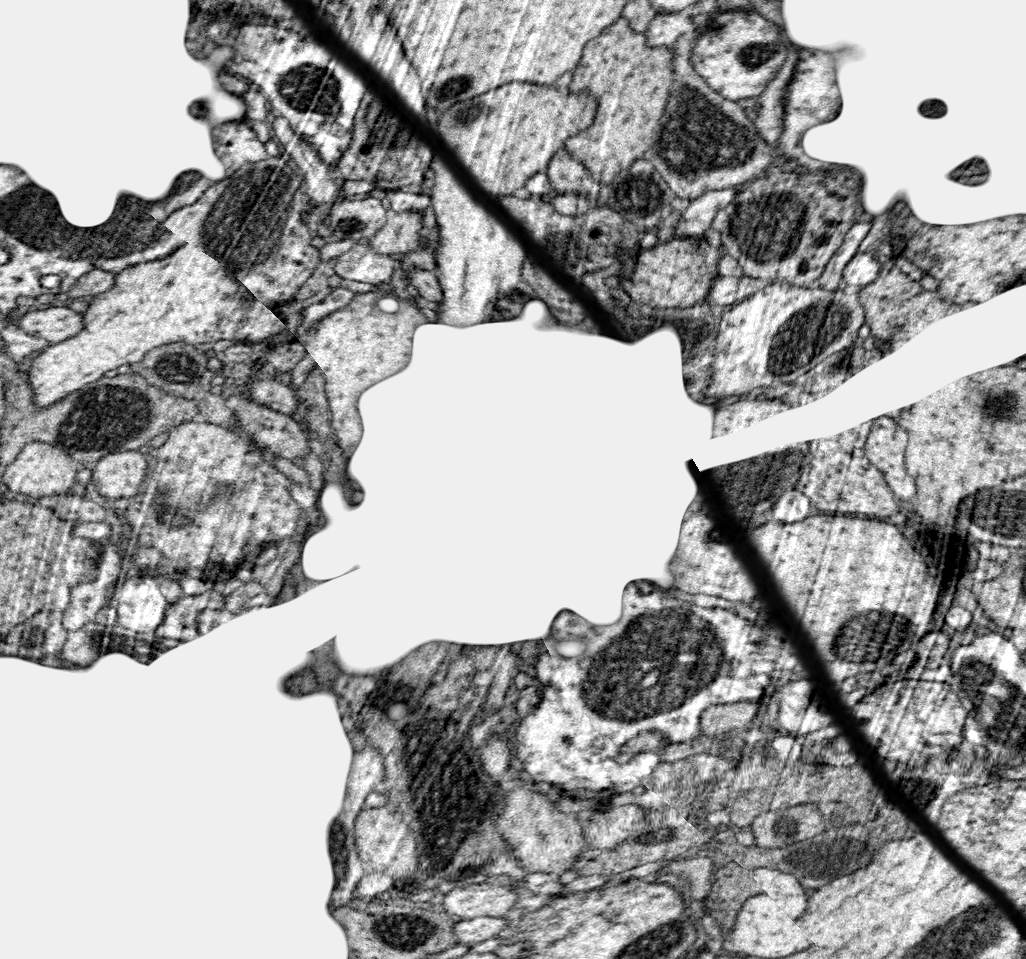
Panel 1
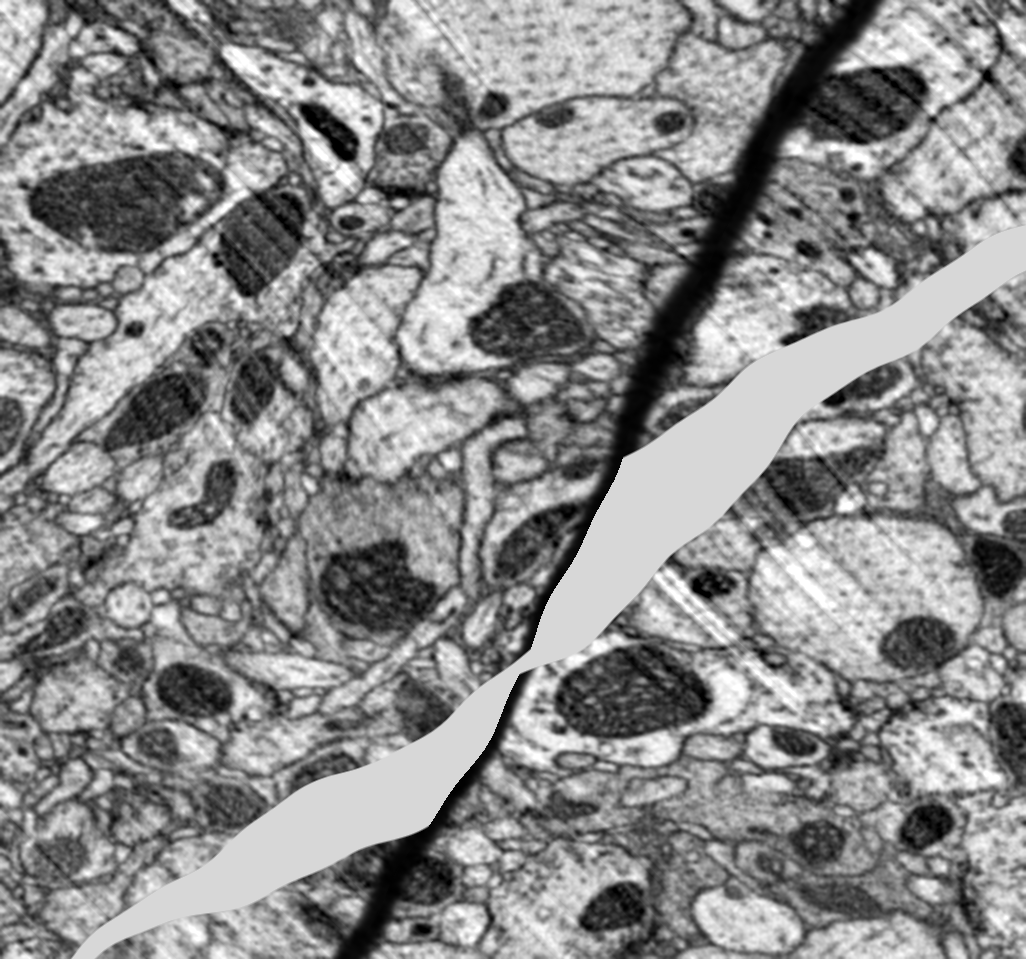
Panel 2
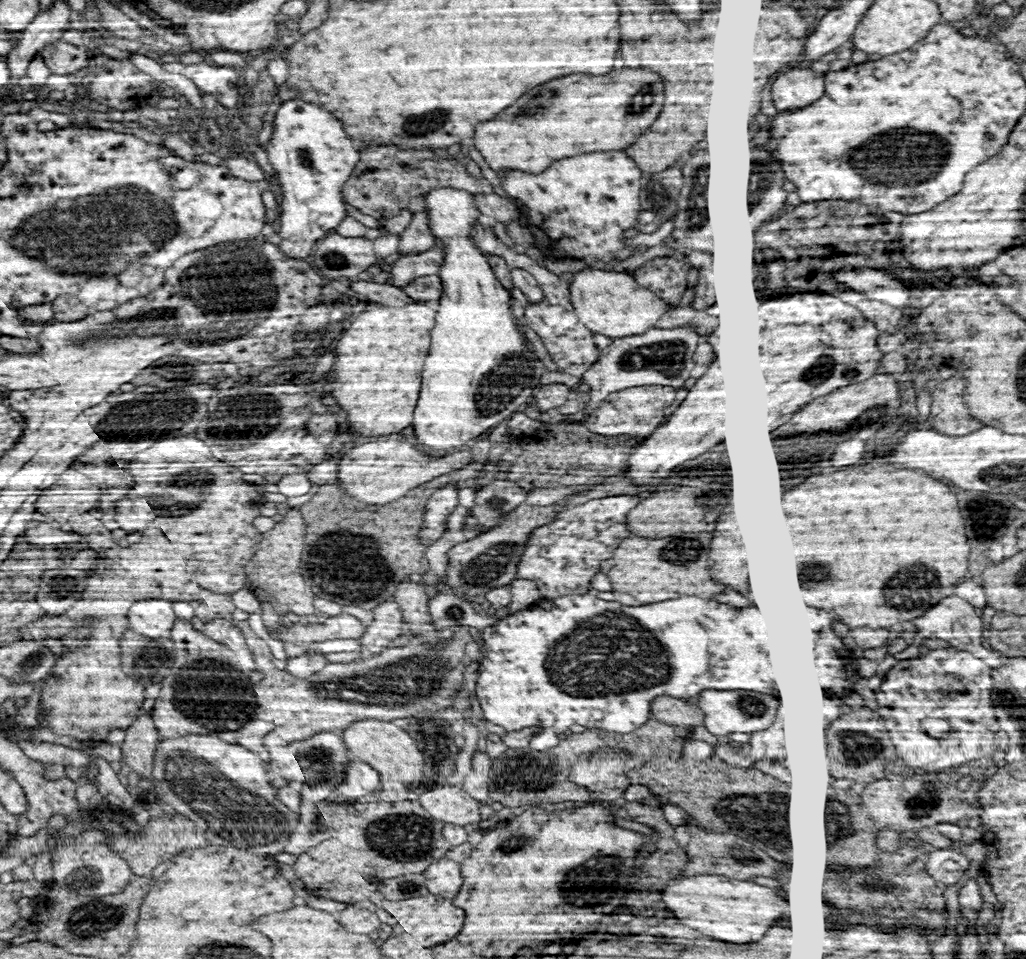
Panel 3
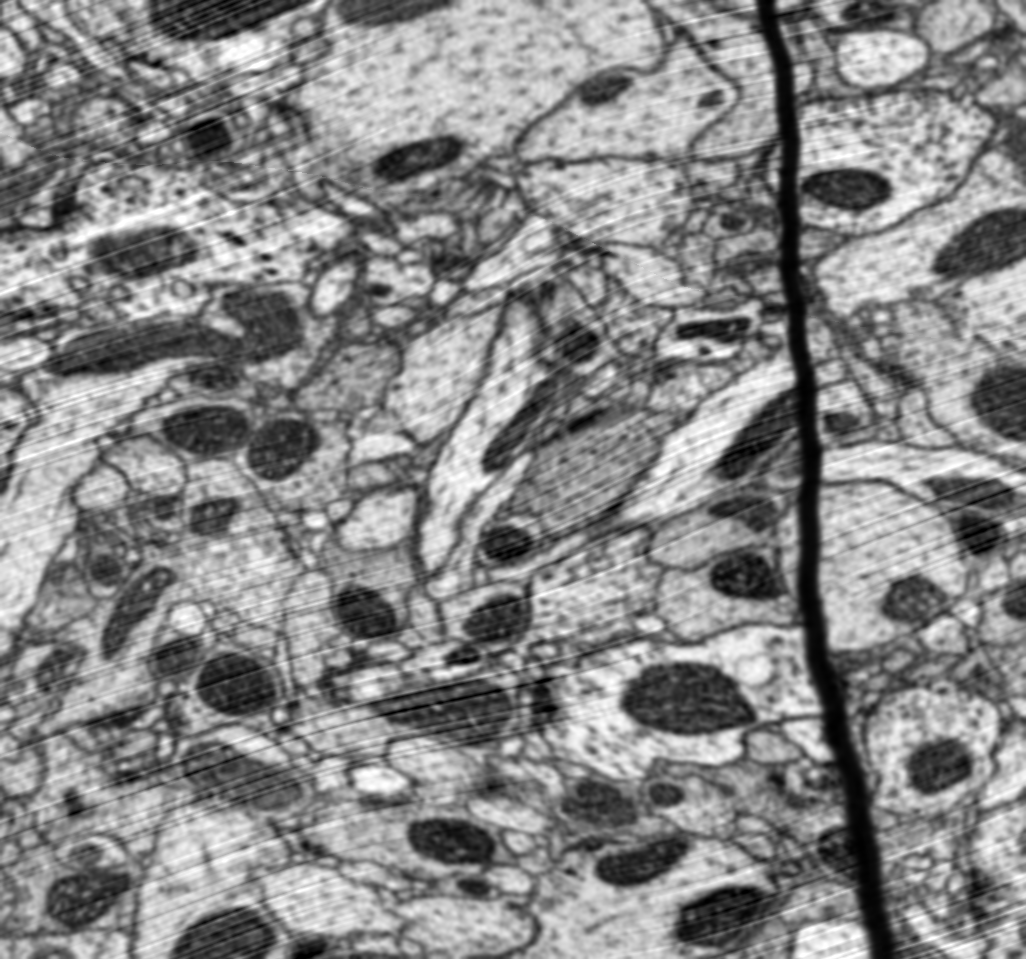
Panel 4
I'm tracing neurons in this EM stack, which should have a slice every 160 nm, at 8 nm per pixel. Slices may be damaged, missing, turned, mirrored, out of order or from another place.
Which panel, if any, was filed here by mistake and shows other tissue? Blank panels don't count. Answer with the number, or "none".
none

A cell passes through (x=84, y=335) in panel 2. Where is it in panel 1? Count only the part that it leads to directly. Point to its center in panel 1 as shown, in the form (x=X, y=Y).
(x=52, y=324)

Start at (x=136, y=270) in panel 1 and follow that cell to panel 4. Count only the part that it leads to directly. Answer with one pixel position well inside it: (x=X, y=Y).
(x=103, y=370)

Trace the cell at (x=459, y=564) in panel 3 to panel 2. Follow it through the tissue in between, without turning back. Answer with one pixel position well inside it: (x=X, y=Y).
(x=528, y=521)

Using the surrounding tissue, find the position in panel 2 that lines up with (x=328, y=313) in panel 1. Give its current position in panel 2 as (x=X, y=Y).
(x=335, y=299)

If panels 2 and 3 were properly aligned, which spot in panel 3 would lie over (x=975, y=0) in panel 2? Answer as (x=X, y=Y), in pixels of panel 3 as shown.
(x=1017, y=53)

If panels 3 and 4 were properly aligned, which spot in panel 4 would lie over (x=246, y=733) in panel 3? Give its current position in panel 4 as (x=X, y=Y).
(x=261, y=716)

